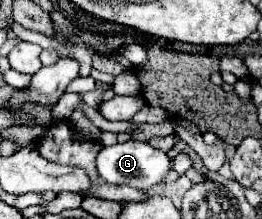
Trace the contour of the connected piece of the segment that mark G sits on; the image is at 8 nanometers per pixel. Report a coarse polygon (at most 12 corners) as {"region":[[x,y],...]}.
{"region":[[150,143],[104,147],[96,167],[108,183],[148,189],[174,159]]}

